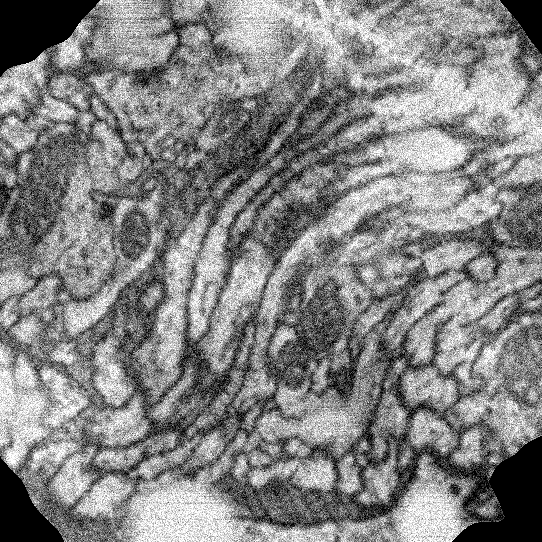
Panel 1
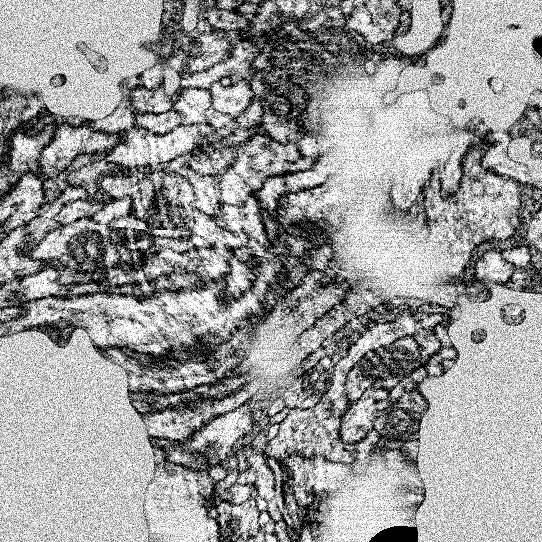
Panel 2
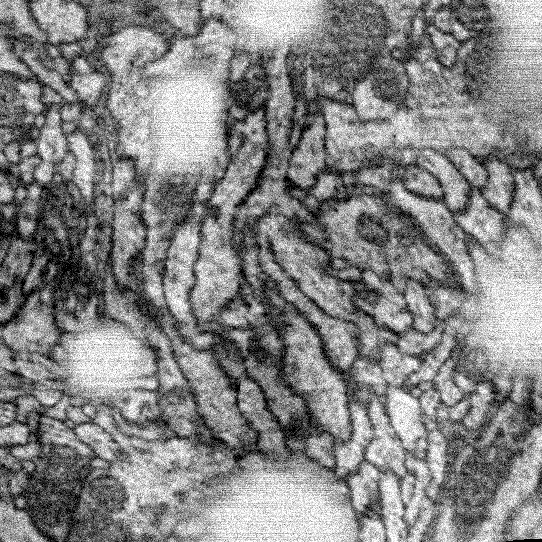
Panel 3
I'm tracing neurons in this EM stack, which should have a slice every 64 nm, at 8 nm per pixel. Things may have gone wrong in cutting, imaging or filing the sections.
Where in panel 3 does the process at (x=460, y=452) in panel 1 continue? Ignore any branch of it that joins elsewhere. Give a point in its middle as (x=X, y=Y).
(x=529, y=207)

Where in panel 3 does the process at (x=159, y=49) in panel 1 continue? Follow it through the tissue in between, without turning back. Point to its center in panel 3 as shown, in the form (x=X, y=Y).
(x=4, y=367)

